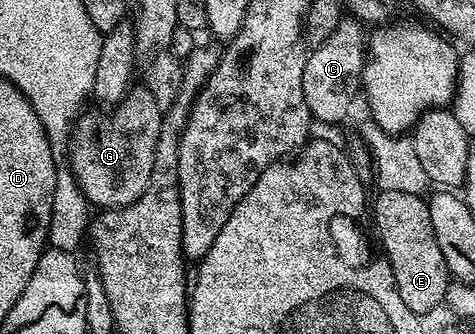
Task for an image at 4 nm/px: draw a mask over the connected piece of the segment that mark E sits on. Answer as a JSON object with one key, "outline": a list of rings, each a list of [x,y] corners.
{"outline":[[[381,190],[371,204],[375,231],[387,245],[387,258],[399,290],[399,298],[412,312],[426,314],[445,304],[451,283],[448,264],[439,248],[435,227],[424,195],[403,194],[400,190]]]}

